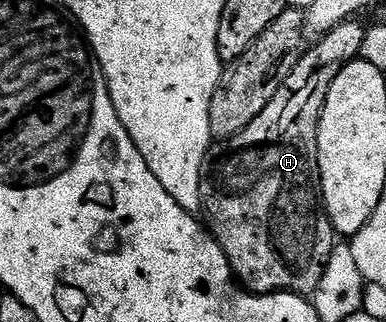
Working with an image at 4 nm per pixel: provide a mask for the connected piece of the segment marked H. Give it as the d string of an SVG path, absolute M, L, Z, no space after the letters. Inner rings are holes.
M352 18L343 24L338 24L332 32L322 33L316 39L319 41L312 48L310 45L304 51L303 57L297 62L289 78L285 78L277 94L273 94L269 106L265 106L265 110L261 110L261 114L257 114L257 118L253 118L253 122L249 122L249 126L241 130L241 134L237 134L232 140L212 143L207 150L207 157L201 166L201 220L212 238L221 246L221 250L225 250L225 258L229 258L229 266L236 280L254 295L268 296L271 292L293 292L296 296L310 297L318 290L318 284L321 282L322 275L325 274L326 264L337 245L337 233L327 217L327 209L323 206L323 193L319 187L319 119L323 113L329 90L333 86L333 78L337 78L337 74L341 74L345 65L360 55L367 28L359 25L359 22L358 19Z

